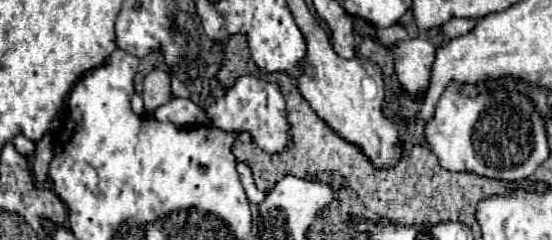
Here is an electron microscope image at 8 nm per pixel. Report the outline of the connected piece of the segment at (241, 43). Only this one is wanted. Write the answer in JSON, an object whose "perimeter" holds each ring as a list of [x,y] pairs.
{"perimeter":[[[234,34],[228,42],[228,56],[224,60],[224,66],[218,72],[218,80],[222,86],[232,86],[234,80],[242,74],[256,74],[260,76],[260,68],[254,64],[250,50],[248,50],[248,42],[244,34]]]}

